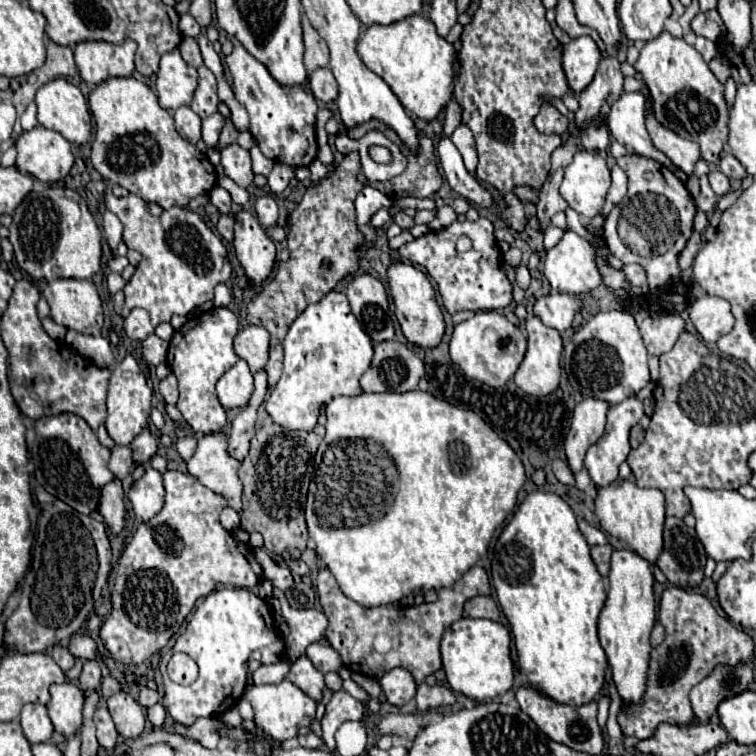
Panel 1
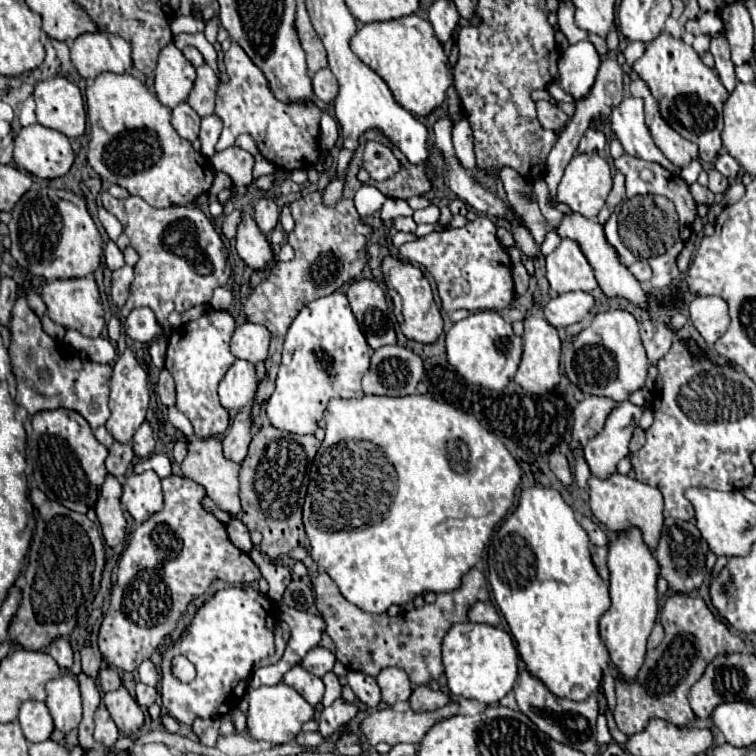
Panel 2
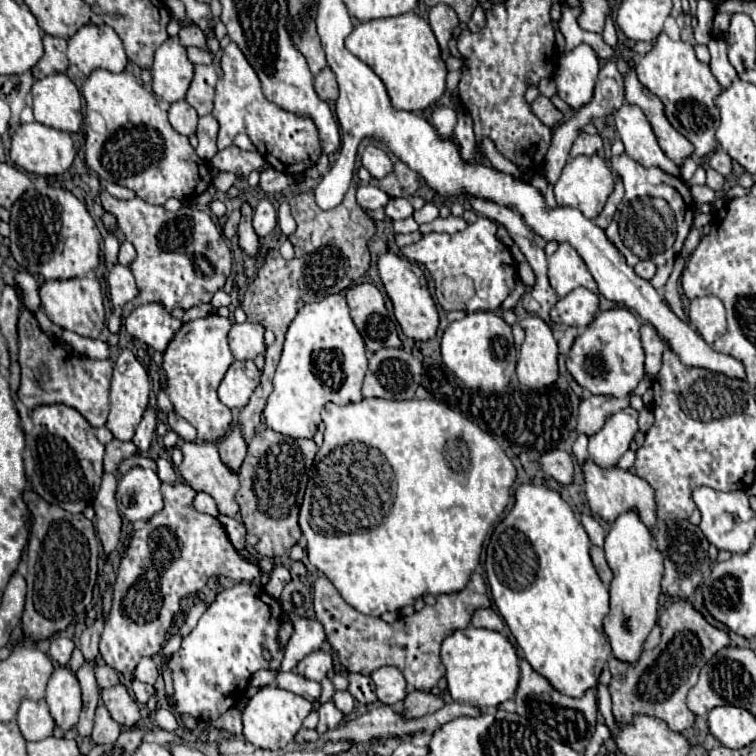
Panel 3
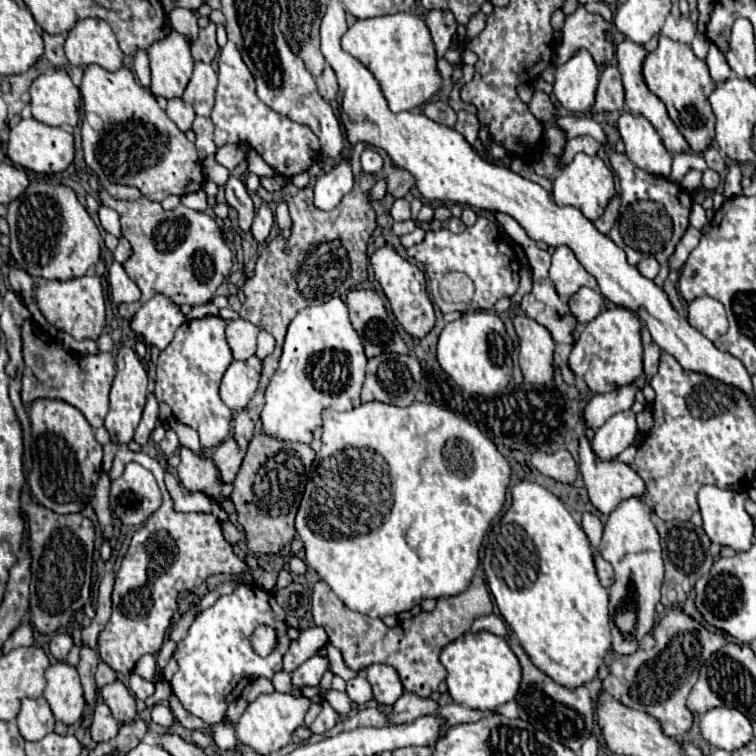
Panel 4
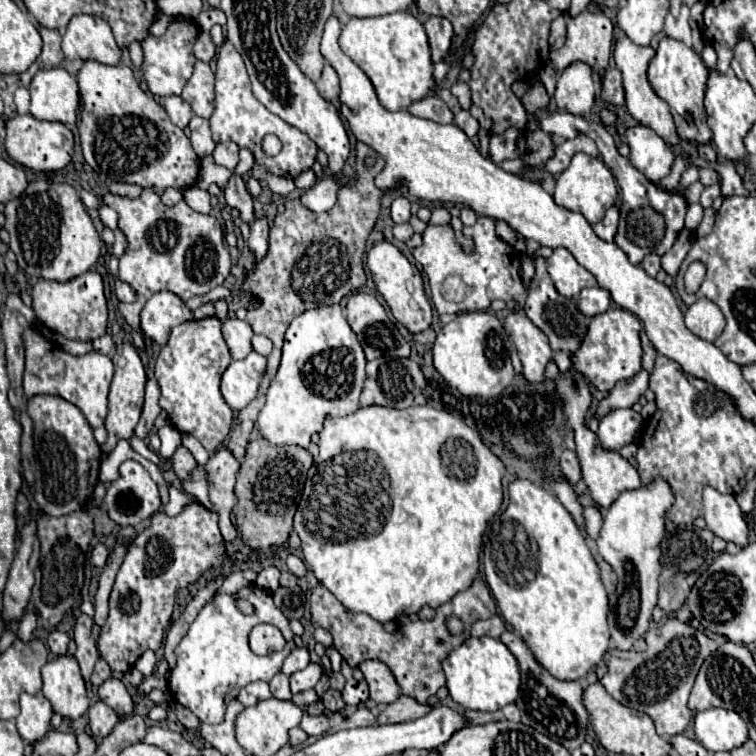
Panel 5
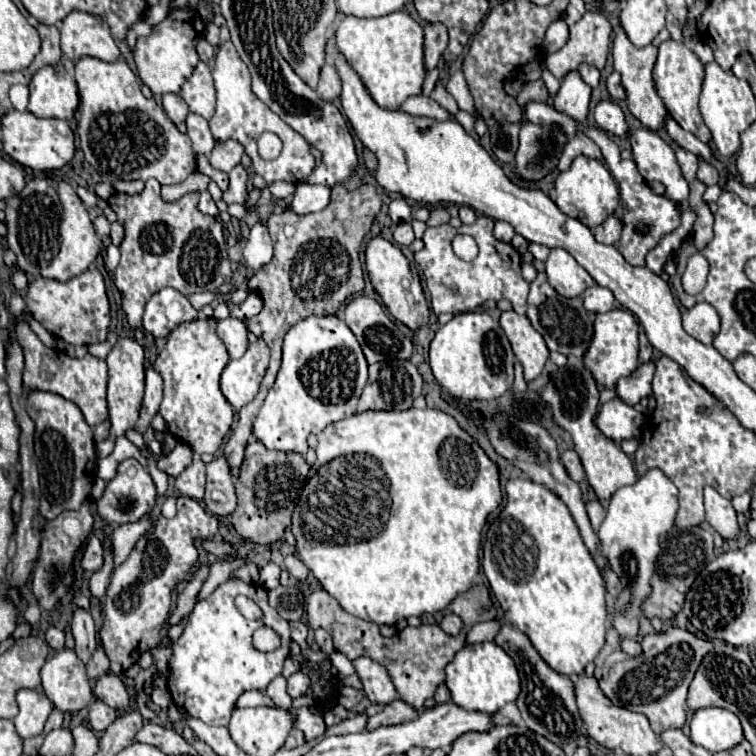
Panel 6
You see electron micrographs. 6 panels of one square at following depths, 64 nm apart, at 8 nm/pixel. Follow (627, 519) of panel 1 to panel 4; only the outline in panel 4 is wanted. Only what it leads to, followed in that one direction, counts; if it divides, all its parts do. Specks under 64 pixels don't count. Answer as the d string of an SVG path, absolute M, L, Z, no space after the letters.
M580 438L580 464L578 466L580 466L584 486L586 486L592 506L604 516L610 516L618 508L618 502L624 502L626 498L646 498L646 484L642 482L642 478L630 466L618 460L610 460L610 462L600 460L590 450L590 442L586 438Z

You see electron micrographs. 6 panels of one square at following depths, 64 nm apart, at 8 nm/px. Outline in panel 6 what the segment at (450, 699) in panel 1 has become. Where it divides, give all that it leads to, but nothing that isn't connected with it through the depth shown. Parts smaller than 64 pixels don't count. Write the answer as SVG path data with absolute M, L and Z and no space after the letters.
M400 698L390 702L386 708L382 708L378 714L370 716L368 720L368 730L374 730L378 726L392 726L392 724L404 724L404 722L410 722L414 718L418 718L420 712L410 706L408 702L402 702Z

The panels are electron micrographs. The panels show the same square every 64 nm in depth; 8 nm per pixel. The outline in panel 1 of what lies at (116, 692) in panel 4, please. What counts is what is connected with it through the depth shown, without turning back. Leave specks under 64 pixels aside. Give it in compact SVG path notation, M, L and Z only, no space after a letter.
M118 692L108 700L108 710L112 714L112 720L116 724L118 734L124 740L134 740L144 730L144 712L142 706L126 692Z

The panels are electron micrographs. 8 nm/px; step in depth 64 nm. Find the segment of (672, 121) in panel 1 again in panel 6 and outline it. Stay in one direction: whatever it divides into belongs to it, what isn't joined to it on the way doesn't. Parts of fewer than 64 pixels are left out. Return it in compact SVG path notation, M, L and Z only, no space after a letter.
M666 40L658 48L658 60L652 70L652 78L656 84L658 96L664 100L670 116L686 130L692 132L698 140L710 142L710 130L702 120L702 114L698 110L698 100L700 100L700 90L702 90L702 78L704 78L704 64L700 58L684 44L676 40Z

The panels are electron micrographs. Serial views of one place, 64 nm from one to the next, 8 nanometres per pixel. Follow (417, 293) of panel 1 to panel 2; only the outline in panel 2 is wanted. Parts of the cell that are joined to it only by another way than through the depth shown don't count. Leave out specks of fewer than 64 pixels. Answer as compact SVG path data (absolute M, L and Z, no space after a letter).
M386 256L384 262L382 262L382 272L384 272L384 282L386 282L386 288L388 288L388 294L394 302L396 320L398 320L406 338L414 340L414 342L420 342L420 344L436 342L438 336L442 334L444 322L442 322L442 316L440 316L440 310L434 302L430 282L422 274L422 270L414 264L410 264L408 260Z

